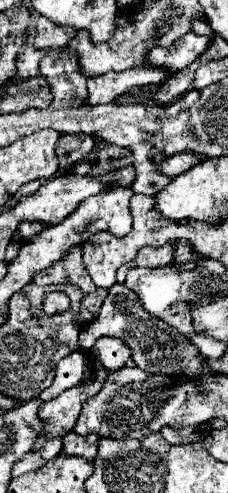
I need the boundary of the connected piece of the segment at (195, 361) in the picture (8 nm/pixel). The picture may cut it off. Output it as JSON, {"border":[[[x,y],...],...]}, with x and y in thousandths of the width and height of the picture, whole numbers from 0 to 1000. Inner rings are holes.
{"border":[[[509,574],[482,582],[482,594],[439,627],[439,639],[360,667],[351,675],[351,704],[386,712],[430,684],[518,684],[570,704],[579,732],[614,748],[684,761],[816,761],[860,765],[886,757],[921,757],[921,748],[886,736],[877,712],[772,667],[728,659],[719,651],[649,639],[623,623],[623,615],[596,606],[596,594],[570,590],[544,574]]]}

